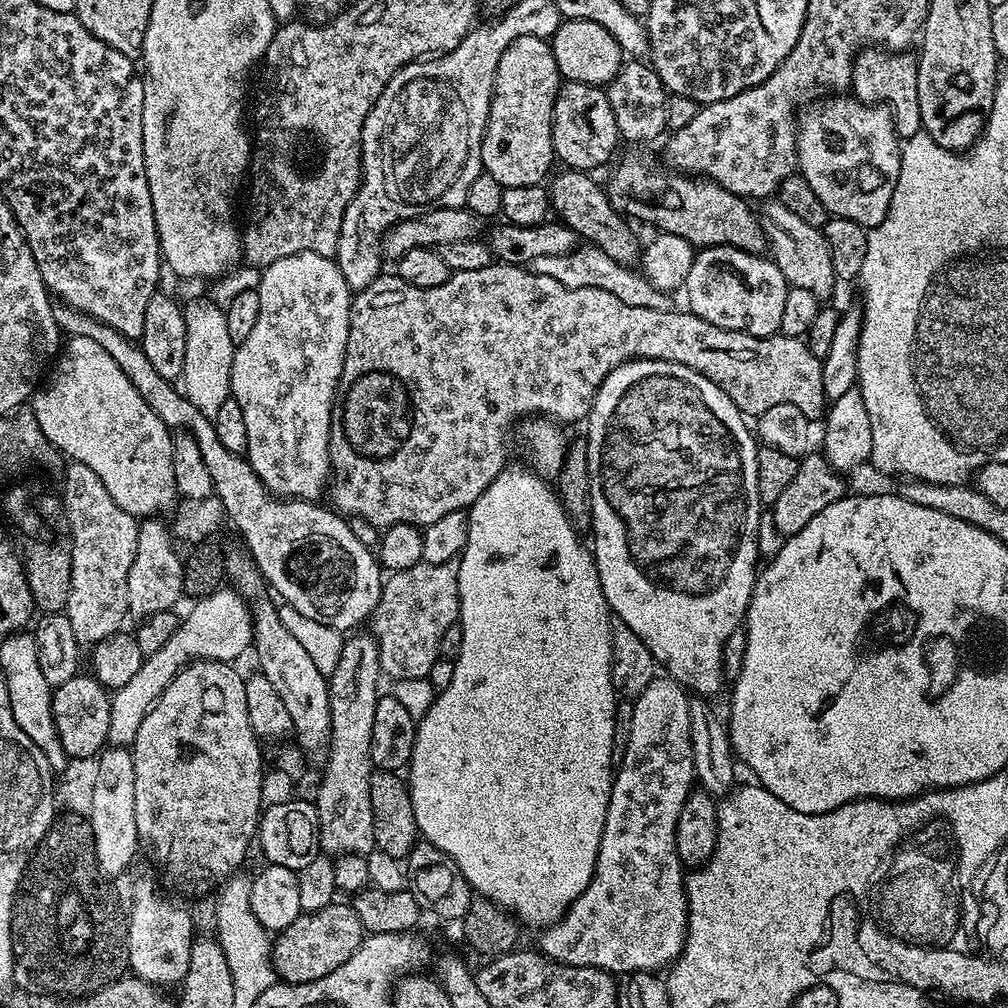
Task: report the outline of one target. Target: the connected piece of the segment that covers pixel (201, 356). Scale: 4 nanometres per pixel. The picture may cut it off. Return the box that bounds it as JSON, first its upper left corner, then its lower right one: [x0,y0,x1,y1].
[182,300,237,421]

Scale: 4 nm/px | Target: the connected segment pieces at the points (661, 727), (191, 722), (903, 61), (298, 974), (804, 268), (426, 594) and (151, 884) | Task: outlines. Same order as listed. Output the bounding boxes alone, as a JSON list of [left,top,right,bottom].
[[539,674,697,974],[130,660,264,892],[851,46,922,136],[272,902,366,984],[758,200,838,298],[371,560,460,681],[126,880,194,990]]

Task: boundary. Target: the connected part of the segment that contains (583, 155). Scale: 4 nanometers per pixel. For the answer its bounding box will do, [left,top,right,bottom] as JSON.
[552,83,621,170]

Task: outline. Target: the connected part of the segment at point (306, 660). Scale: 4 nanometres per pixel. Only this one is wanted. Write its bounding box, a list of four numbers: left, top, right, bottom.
[224,550,330,766]

